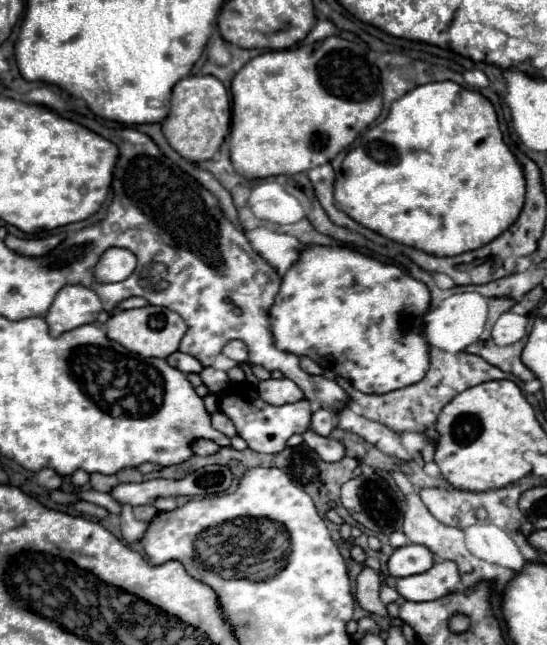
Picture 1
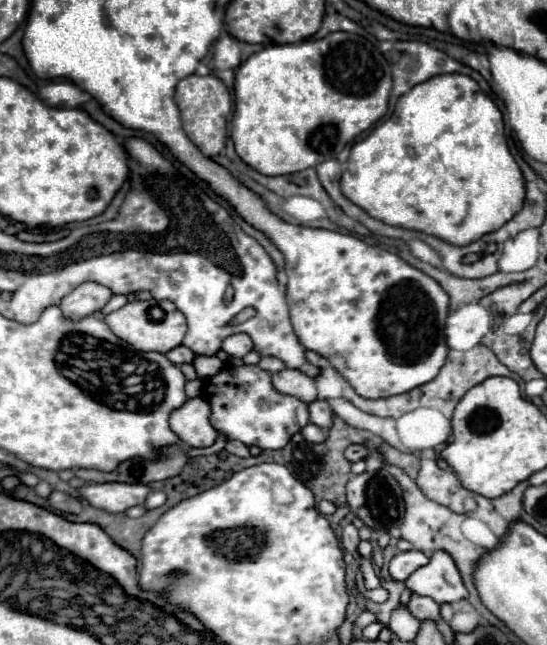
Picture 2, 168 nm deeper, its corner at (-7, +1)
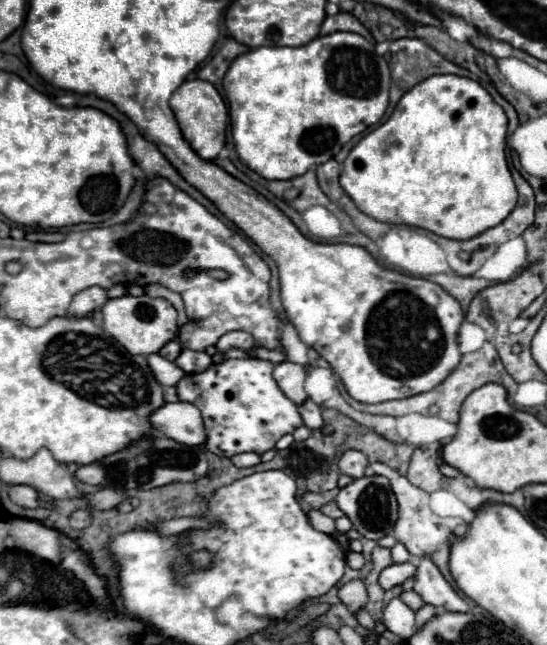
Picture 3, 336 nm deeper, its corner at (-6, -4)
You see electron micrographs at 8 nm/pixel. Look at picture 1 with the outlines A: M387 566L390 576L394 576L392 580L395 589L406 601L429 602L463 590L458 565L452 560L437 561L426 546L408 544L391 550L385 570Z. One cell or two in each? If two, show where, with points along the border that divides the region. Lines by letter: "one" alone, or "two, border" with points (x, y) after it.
A: two, border (436, 560), (424, 571), (405, 575), (394, 580)

